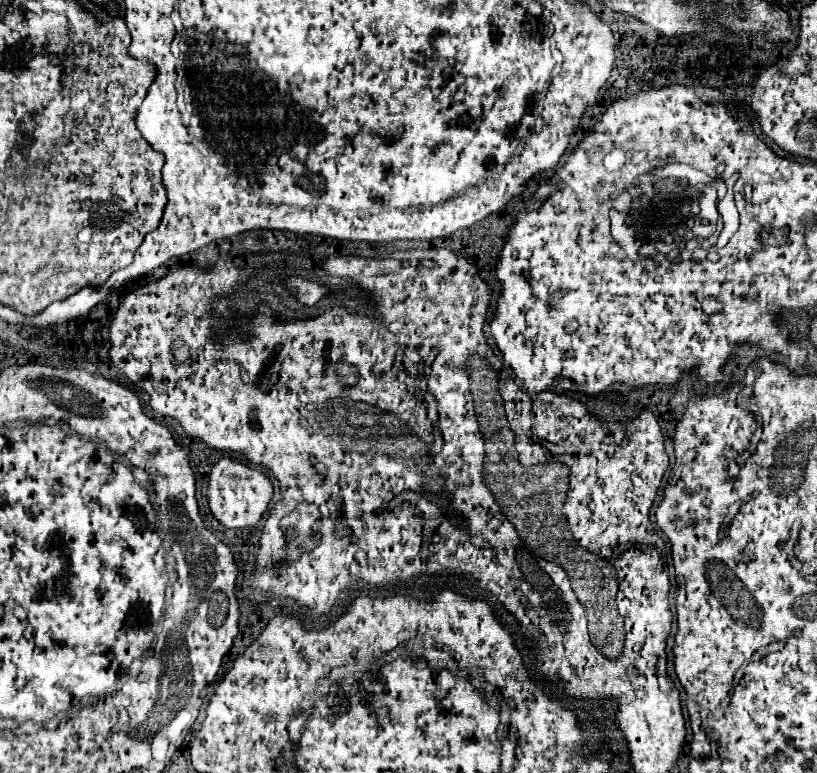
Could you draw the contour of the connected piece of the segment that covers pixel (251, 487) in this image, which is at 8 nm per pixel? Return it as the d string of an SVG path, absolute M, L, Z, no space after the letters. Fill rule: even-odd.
M221 458L211 470L209 492L207 492L209 508L211 514L227 528L255 526L267 512L271 496L273 496L273 484L261 470L255 470L253 466L235 462L231 458Z

